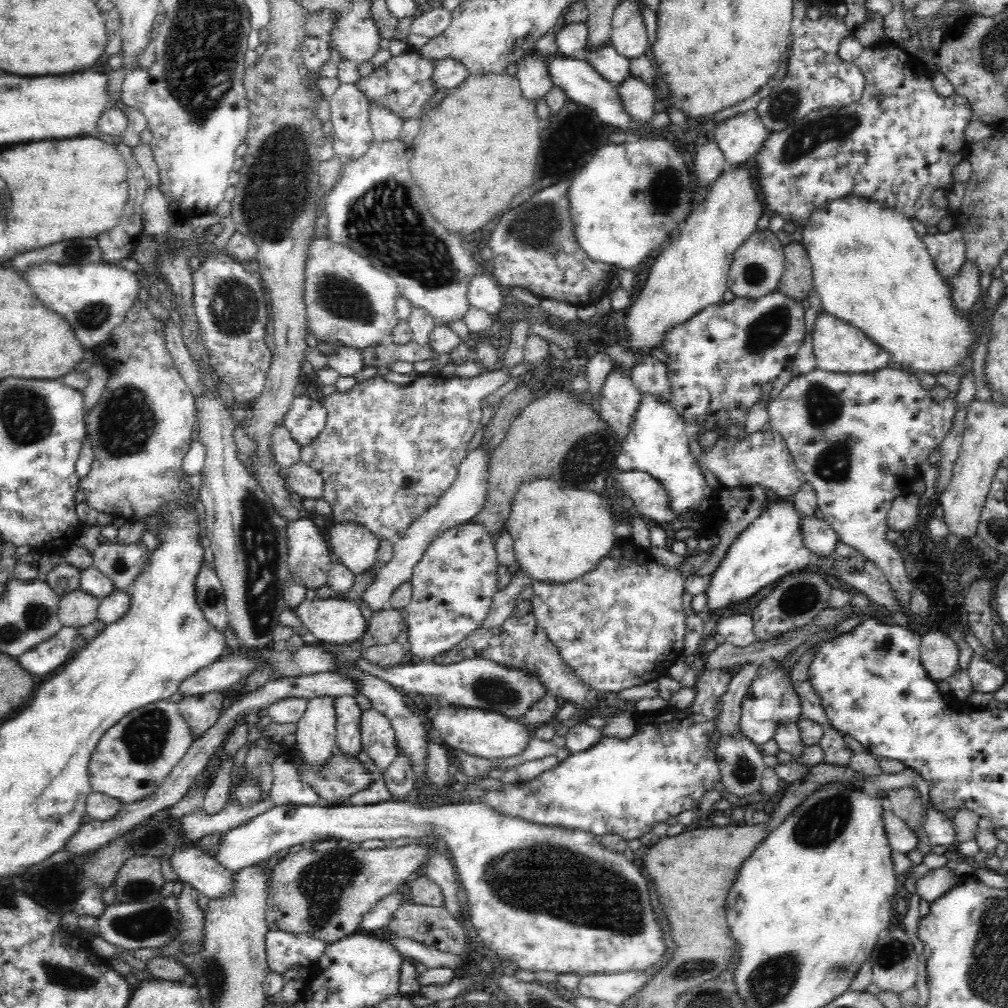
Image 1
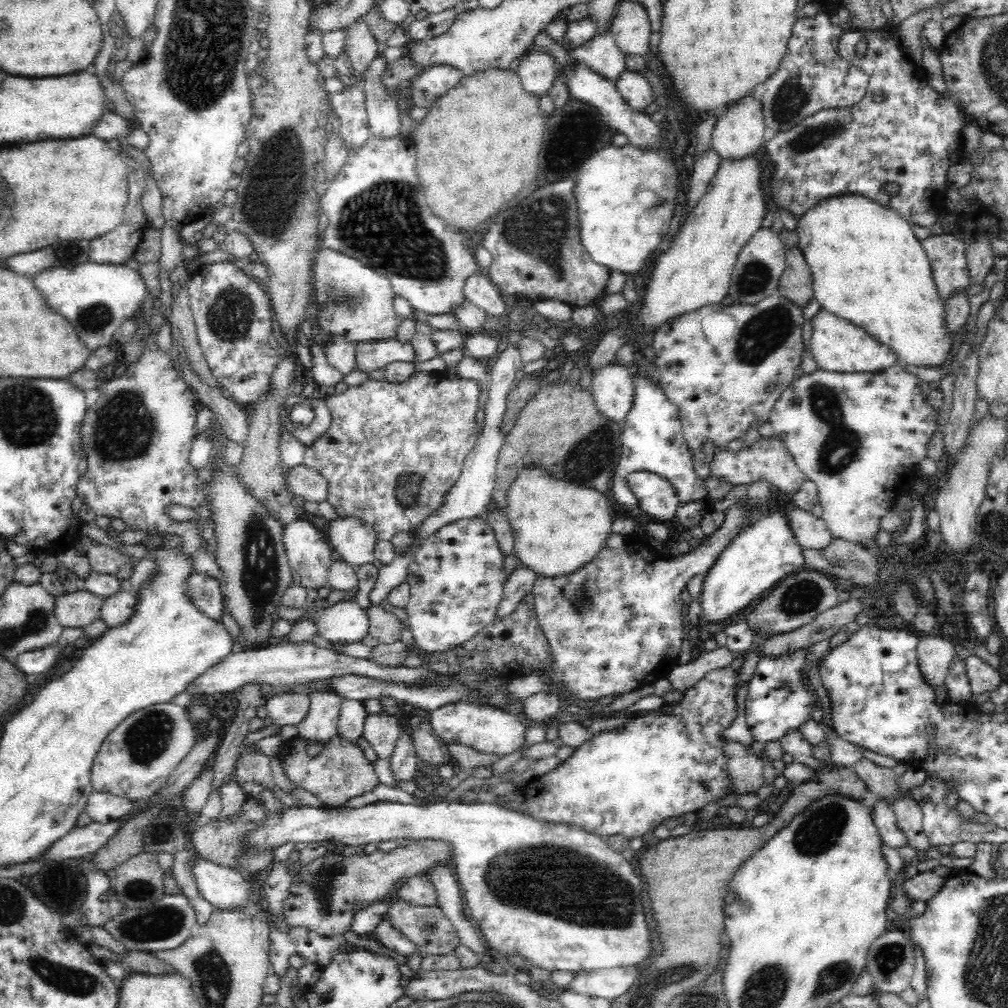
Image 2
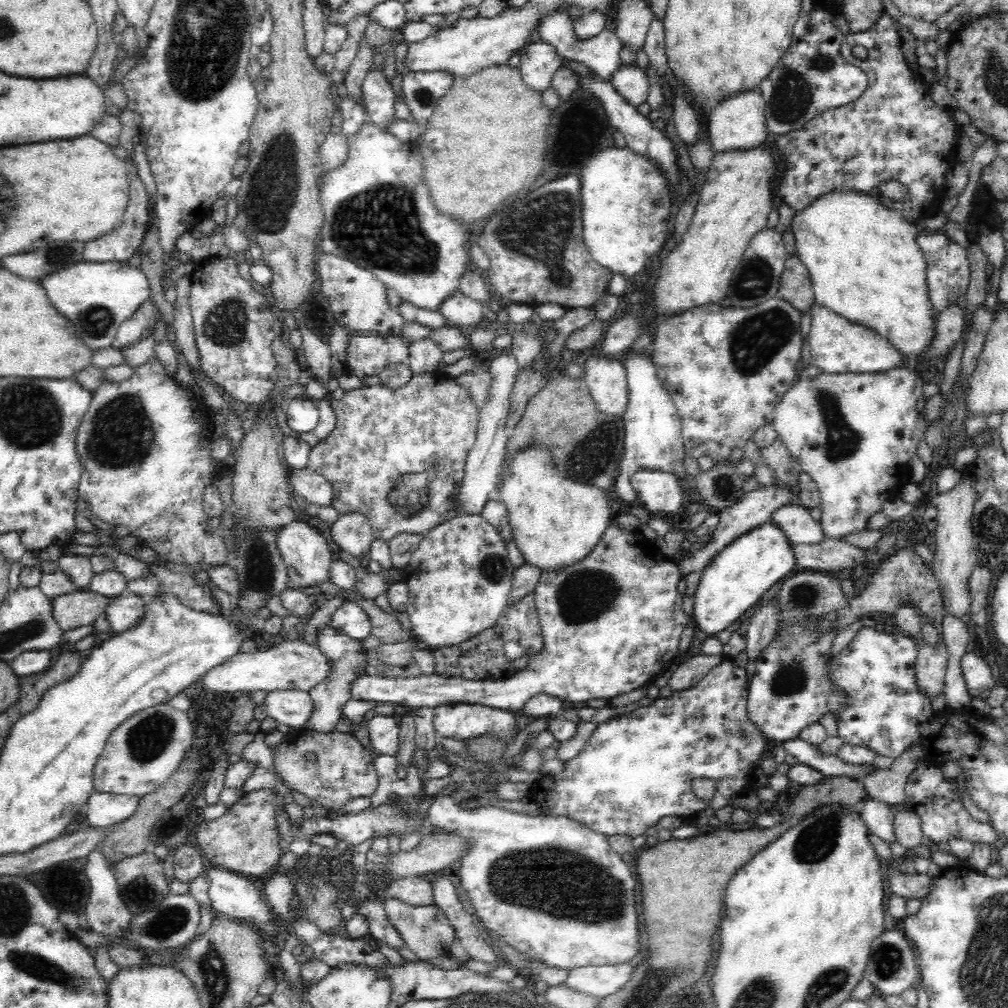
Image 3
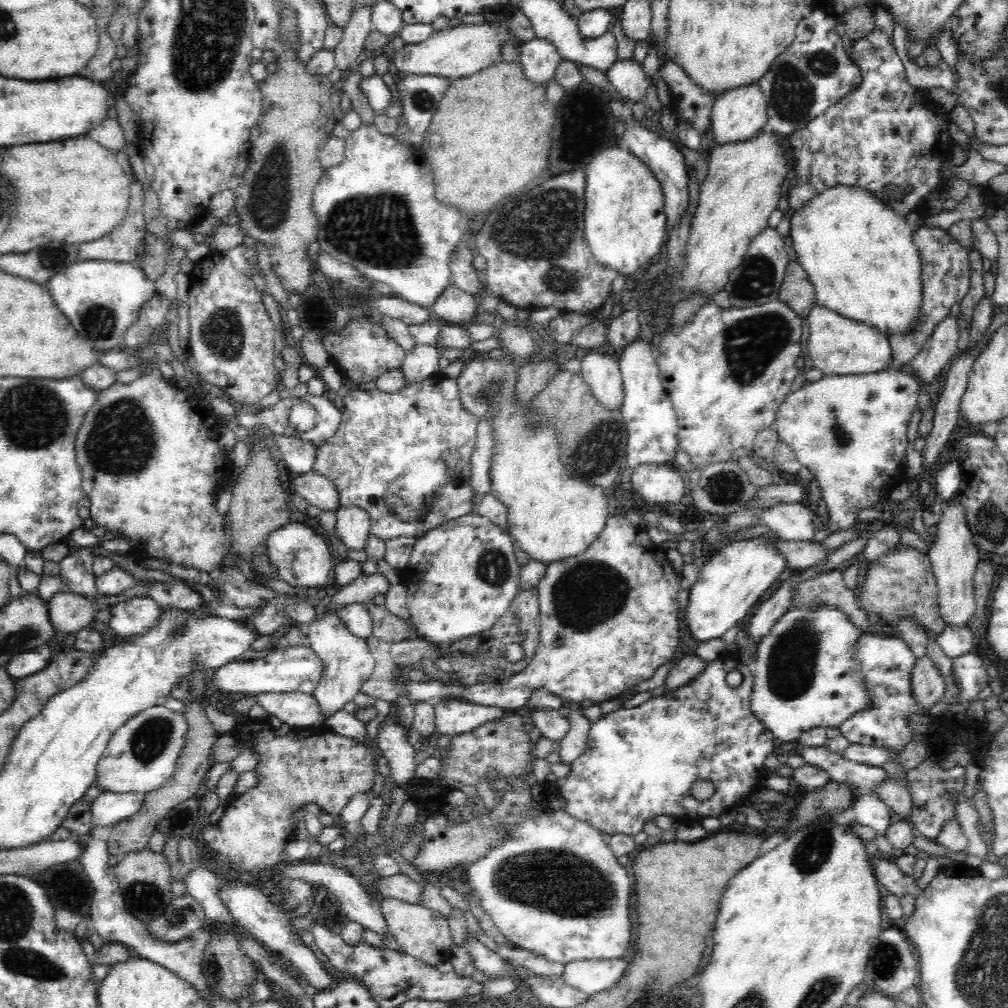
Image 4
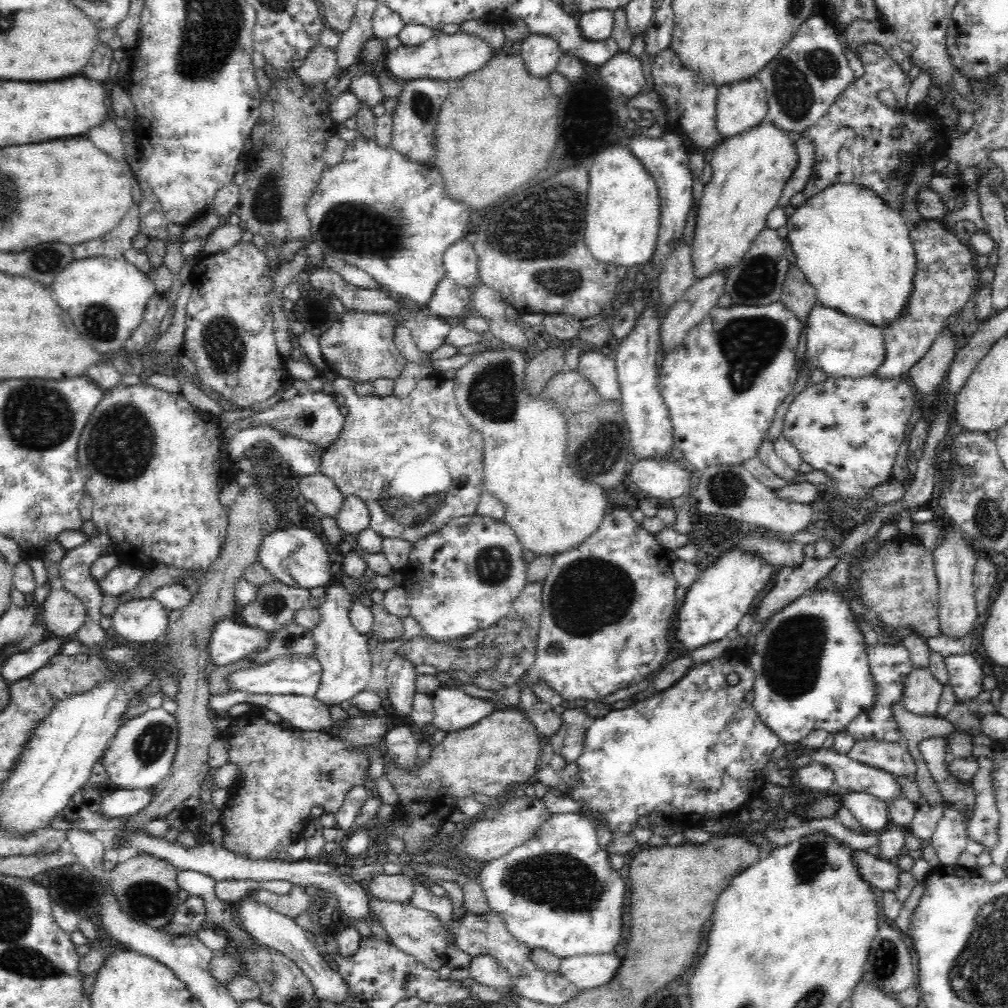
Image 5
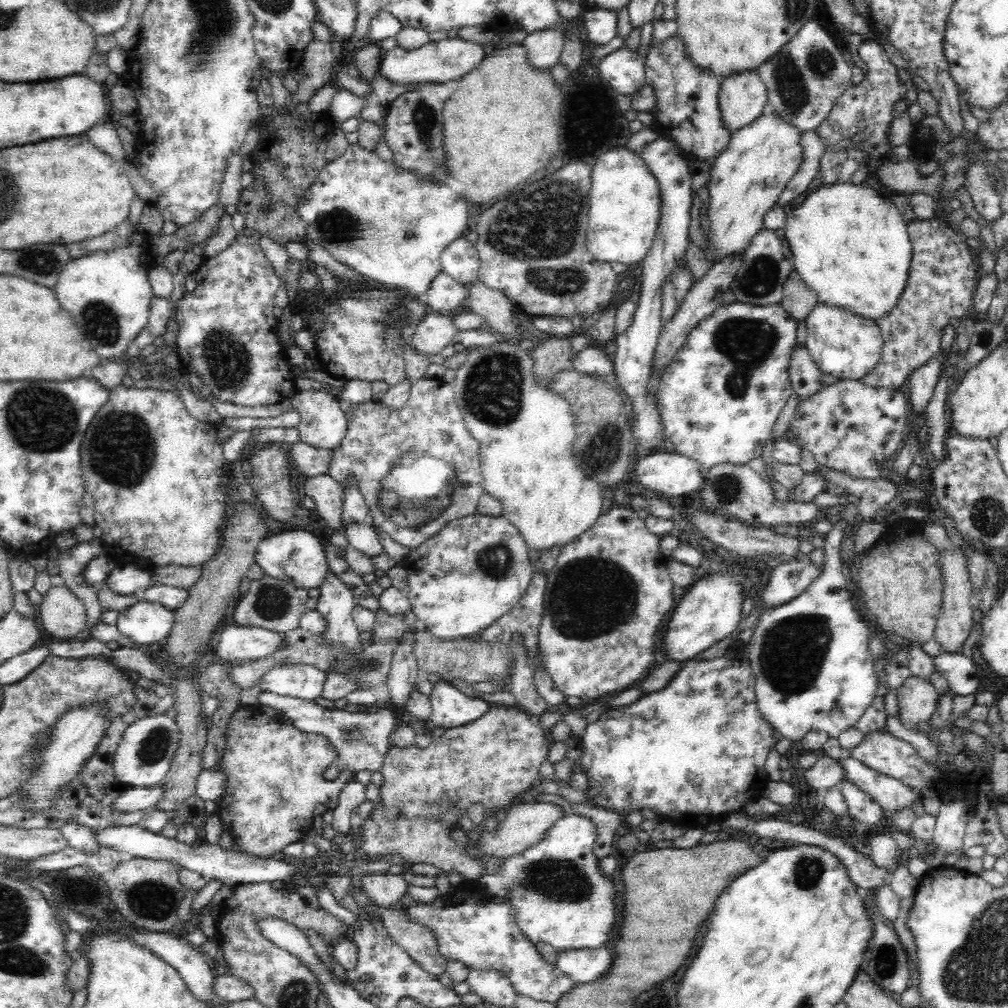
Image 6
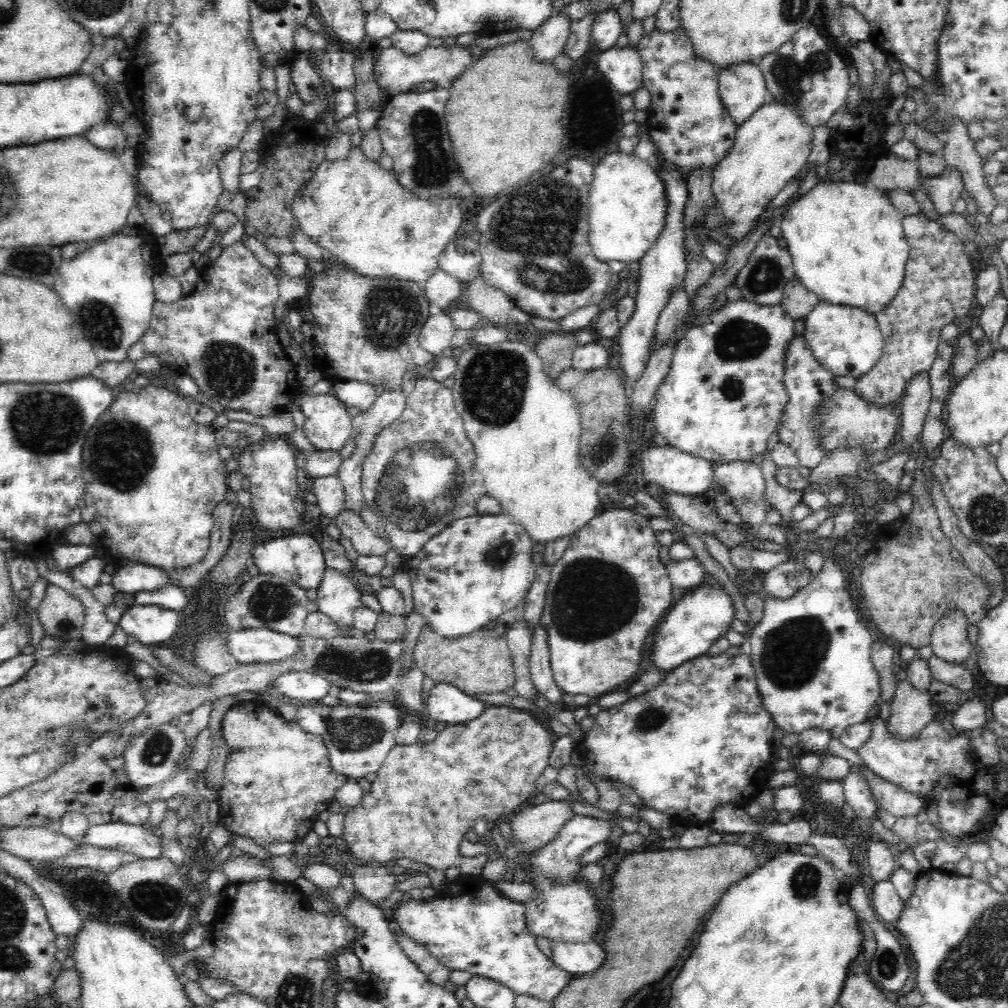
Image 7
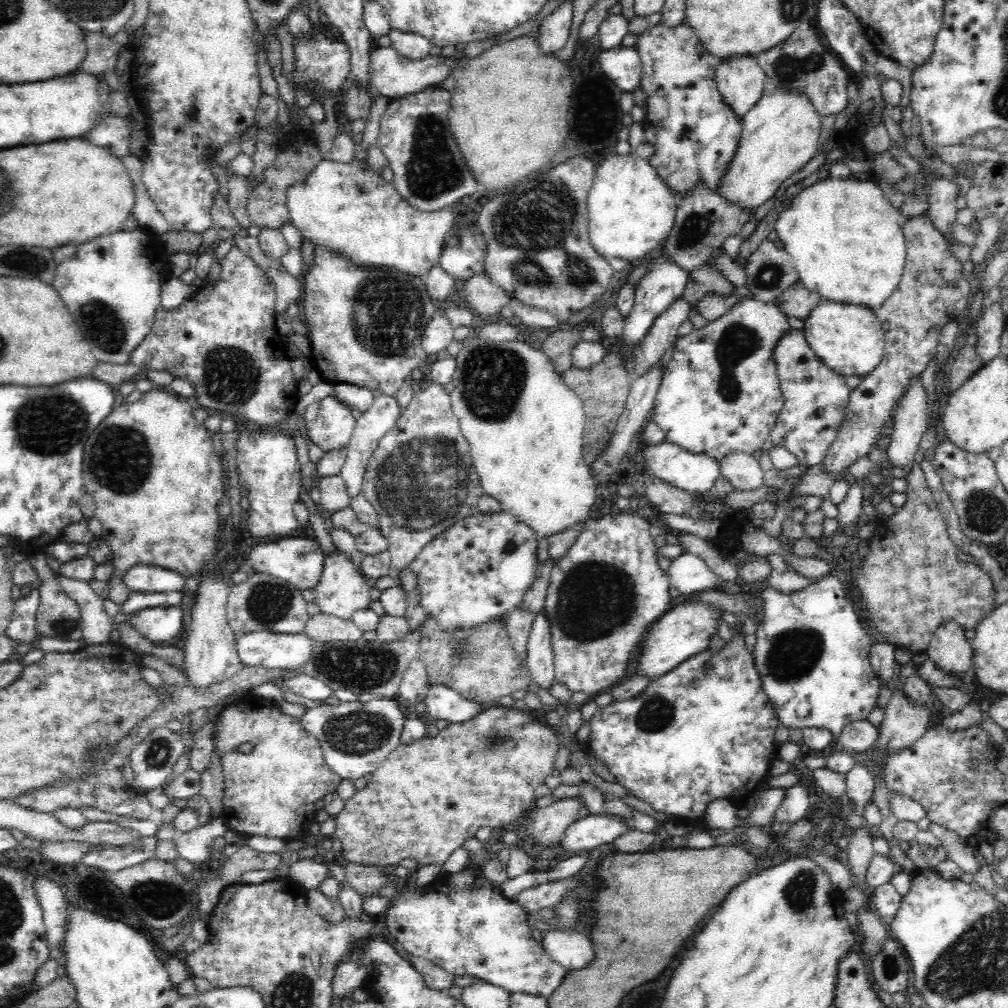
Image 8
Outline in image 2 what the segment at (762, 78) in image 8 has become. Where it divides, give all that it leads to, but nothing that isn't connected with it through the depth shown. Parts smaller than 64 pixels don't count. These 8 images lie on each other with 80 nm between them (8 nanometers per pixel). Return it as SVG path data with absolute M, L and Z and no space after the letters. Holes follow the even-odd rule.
M750 94L719 110L714 123L715 128L711 133L712 149L724 159L738 160L754 155L761 146L764 146L769 136L762 101Z

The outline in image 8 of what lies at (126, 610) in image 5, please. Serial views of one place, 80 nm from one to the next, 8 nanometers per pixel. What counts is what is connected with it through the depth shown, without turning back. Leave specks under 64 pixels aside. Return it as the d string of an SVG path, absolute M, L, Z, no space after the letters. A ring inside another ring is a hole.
M181 606L155 607L134 613L128 620L152 643L164 643L182 630Z

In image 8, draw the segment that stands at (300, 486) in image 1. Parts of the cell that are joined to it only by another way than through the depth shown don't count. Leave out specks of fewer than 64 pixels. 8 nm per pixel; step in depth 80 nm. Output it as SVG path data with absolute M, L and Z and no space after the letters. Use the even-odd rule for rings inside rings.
M340 474L319 478L315 484L320 489L319 505L324 515L338 512L349 506L351 496L348 494L346 481L340 477Z

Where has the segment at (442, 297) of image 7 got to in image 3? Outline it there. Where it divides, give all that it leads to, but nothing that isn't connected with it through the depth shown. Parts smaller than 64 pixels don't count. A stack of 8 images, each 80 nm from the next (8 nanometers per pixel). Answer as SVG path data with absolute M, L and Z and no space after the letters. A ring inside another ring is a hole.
M458 288L443 301L443 304L440 304L437 310L442 313L448 326L466 331L472 330L472 326L482 318L482 304L464 296Z

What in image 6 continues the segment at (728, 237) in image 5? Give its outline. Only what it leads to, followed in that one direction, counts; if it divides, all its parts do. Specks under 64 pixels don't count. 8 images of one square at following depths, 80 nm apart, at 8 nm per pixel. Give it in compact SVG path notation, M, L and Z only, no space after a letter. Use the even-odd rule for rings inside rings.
M762 112L759 118L751 124L732 133L728 146L718 156L715 156L711 165L711 181L708 186L710 232L706 234L708 242L712 246L708 252L714 258L714 262L718 262L720 258L724 259L728 255L738 255L740 252L744 252L754 235L763 229L764 214L776 204L776 200L788 184L788 180L798 172L800 164L802 164L803 148L800 141L803 134L790 125L787 119L774 113Z

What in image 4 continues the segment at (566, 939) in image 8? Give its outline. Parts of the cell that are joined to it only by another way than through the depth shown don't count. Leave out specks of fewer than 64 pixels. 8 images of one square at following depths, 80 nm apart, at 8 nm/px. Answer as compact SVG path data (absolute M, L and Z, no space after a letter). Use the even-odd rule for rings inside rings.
M626 958L615 960L574 960L564 964L562 978L566 984L581 990L584 994L596 994L612 988L624 974L630 962Z

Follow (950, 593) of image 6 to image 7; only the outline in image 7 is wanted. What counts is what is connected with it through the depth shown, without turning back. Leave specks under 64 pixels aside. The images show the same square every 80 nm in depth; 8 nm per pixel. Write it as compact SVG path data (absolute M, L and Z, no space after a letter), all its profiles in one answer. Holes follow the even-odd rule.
M952 612L944 615L931 632L930 649L932 655L948 661L964 665L974 649L968 638L968 626L963 612Z

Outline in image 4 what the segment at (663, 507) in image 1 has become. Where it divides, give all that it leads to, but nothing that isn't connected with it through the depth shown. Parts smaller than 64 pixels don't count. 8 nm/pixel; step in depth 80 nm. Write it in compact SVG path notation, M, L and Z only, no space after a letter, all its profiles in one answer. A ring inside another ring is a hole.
M642 464L631 475L631 486L648 504L674 504L686 492L685 480L675 465Z

